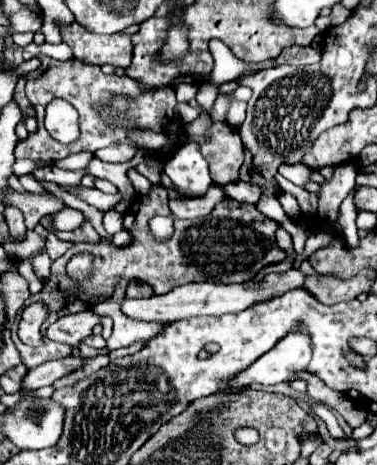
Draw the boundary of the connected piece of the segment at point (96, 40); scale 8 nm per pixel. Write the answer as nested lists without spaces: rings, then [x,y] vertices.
[[[73,22],[69,28],[63,28],[63,42],[73,50],[73,54],[85,62],[103,66],[121,66],[129,68],[133,60],[133,34],[115,32],[115,34],[97,34],[81,28],[81,24]]]

